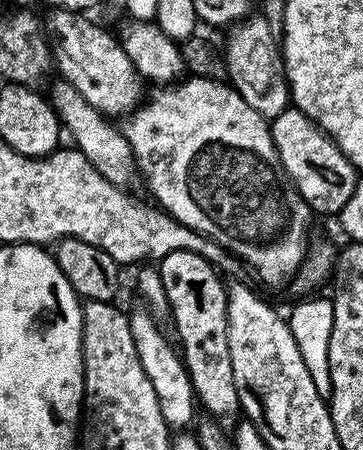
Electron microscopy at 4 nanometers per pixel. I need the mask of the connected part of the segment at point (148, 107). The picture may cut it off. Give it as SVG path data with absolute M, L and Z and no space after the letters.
M189 75L187 79L177 83L175 86L160 86L155 90L157 92L154 93L152 97L149 95L147 99L123 121L125 124L122 124L122 131L126 142L132 147L132 153L136 159L139 175L142 177L142 180L144 176L145 182L148 183L149 190L152 191L153 198L151 197L151 199L155 201L163 211L167 212L173 220L177 220L179 224L186 226L190 230L199 232L202 236L209 236L214 242L218 242L218 246L222 246L226 251L239 258L241 264L247 266L251 271L253 268L253 270L256 271L257 278L260 279L262 283L285 283L284 285L287 285L289 281L293 279L296 272L299 271L300 264L303 263L310 249L308 231L312 228L314 213L311 206L300 197L300 192L292 185L291 180L289 180L286 173L284 173L284 167L280 164L280 155L272 141L272 130L269 121L265 120L262 114L258 114L258 110L253 110L252 107L246 103L246 98L242 98L242 94L238 94L230 83L223 80L211 80L208 77Z

